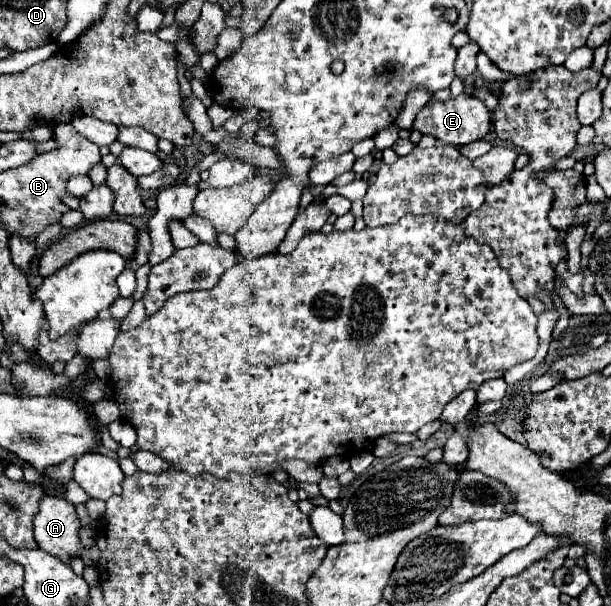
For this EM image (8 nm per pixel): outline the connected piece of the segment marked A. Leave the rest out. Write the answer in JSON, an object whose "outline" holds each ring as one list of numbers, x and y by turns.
{"outline":[[44,495,40,499,40,511,34,517,34,539,38,541,40,549,62,559,64,563,68,563,72,555,80,555,86,565,96,565,100,551,98,547,90,547,90,549,82,547,78,539,78,529,80,529,80,519,76,517,74,505,70,501,66,501,62,495]]}

